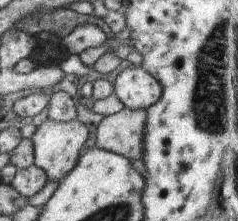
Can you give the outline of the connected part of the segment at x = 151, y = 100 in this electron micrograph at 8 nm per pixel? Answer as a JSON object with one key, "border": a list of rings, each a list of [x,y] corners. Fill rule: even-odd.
{"border":[[[143,66],[126,69],[113,86],[119,100],[132,111],[148,109],[162,97],[161,85]]]}

